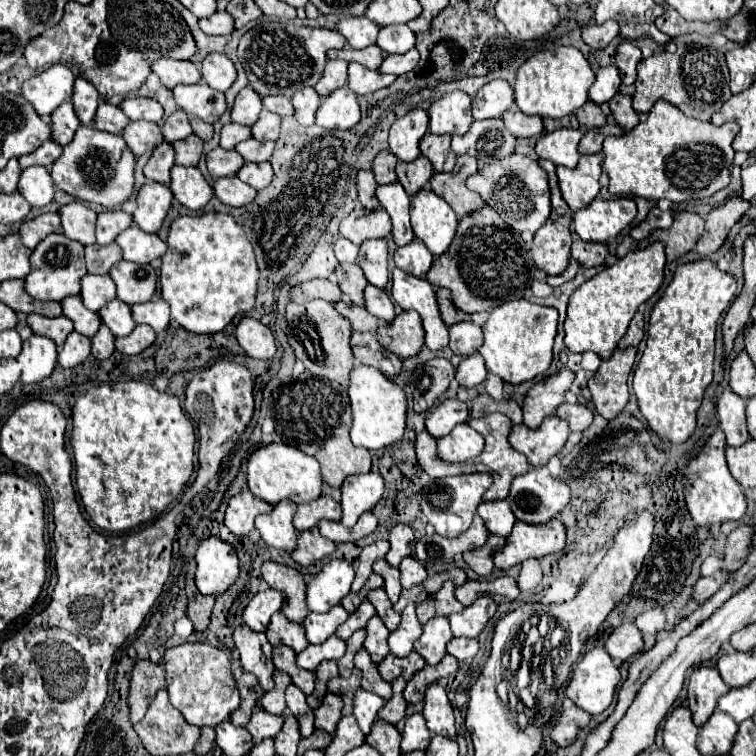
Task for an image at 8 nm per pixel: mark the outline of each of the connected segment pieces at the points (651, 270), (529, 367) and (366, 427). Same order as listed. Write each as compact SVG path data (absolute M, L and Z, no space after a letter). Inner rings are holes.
M653 242L643 250L629 252L625 258L619 258L613 266L603 268L591 280L583 282L569 298L567 318L565 318L565 346L571 352L595 352L603 360L611 358L617 342L627 332L631 318L637 308L649 300L663 282L665 252L663 242Z
M509 300L497 306L483 324L483 346L477 350L487 366L487 372L501 376L505 382L521 384L545 372L551 364L553 338L557 332L557 310L531 304L527 300Z
M357 364L349 376L351 378L349 378L347 394L353 410L353 424L349 432L351 442L367 450L379 450L401 440L405 432L405 416L407 416L407 396L403 388L387 380L379 370L367 368L363 364Z

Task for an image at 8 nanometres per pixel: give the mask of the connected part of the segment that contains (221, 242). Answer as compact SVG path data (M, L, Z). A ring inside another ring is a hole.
M229 214L179 216L169 226L167 252L161 258L161 296L171 306L171 318L189 332L221 332L237 314L255 306L259 268L243 228Z

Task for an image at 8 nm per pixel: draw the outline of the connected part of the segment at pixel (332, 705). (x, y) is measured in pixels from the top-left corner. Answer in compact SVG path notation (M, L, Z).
M327 692L323 702L313 710L315 728L321 728L321 730L333 734L339 718L341 718L341 708L343 708L343 698L339 694Z

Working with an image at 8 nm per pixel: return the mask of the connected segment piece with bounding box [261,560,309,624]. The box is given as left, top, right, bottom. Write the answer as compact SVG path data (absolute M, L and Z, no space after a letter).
M263 562L261 566L261 578L269 584L269 588L279 590L285 596L285 604L281 608L281 612L291 620L291 622L303 622L303 618L307 616L307 606L305 606L305 582L303 576L285 566L285 564L277 564L277 562Z

